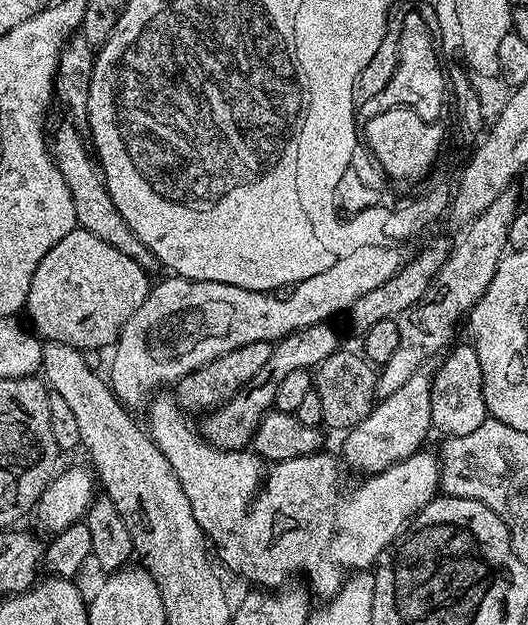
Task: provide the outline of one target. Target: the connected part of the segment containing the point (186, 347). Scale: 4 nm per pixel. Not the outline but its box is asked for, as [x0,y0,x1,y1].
[108,241,404,409]

